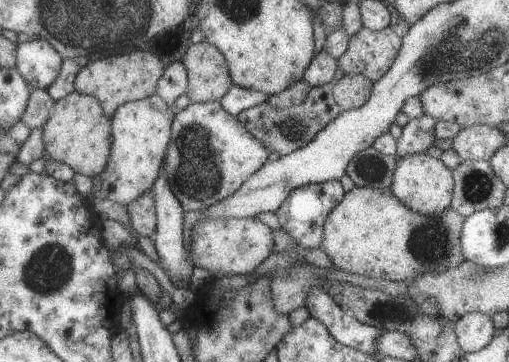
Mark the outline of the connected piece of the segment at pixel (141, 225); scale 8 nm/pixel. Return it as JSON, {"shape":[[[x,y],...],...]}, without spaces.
{"shape":[[[151,191],[145,192],[137,200],[126,206],[130,224],[143,237],[156,240],[156,207]]]}

